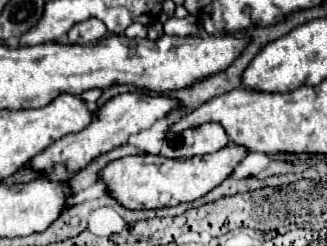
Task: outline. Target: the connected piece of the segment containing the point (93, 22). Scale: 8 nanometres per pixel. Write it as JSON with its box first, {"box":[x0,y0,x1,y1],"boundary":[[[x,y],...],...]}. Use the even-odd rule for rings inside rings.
{"box":[68,19,108,45],"boundary":[[[86,19],[82,23],[76,23],[68,31],[68,41],[78,43],[78,45],[88,45],[88,43],[100,41],[106,33],[108,33],[108,29],[100,19]]]}

